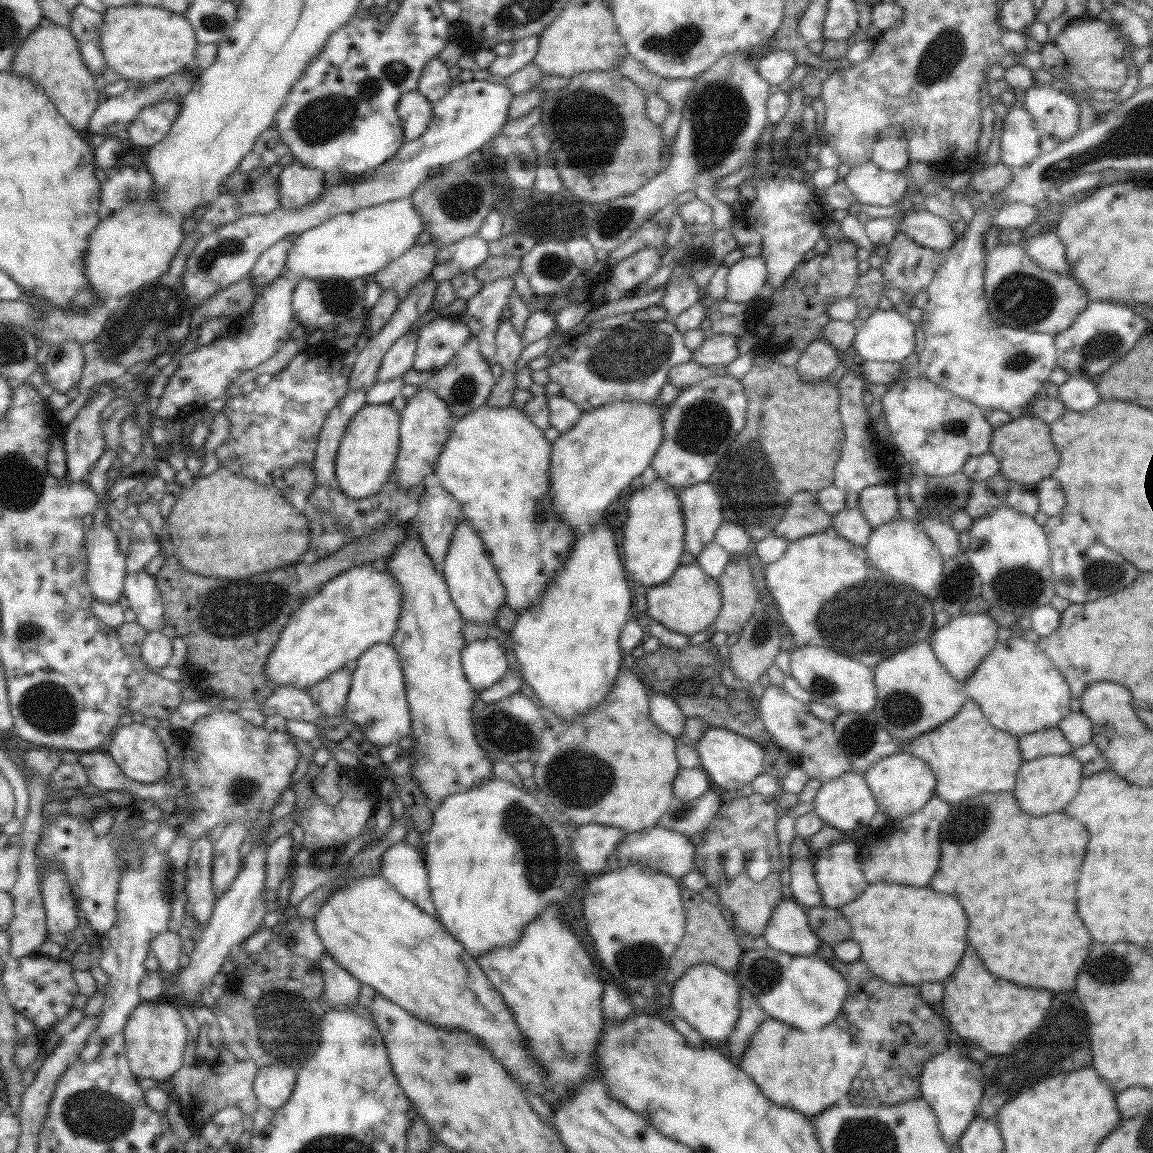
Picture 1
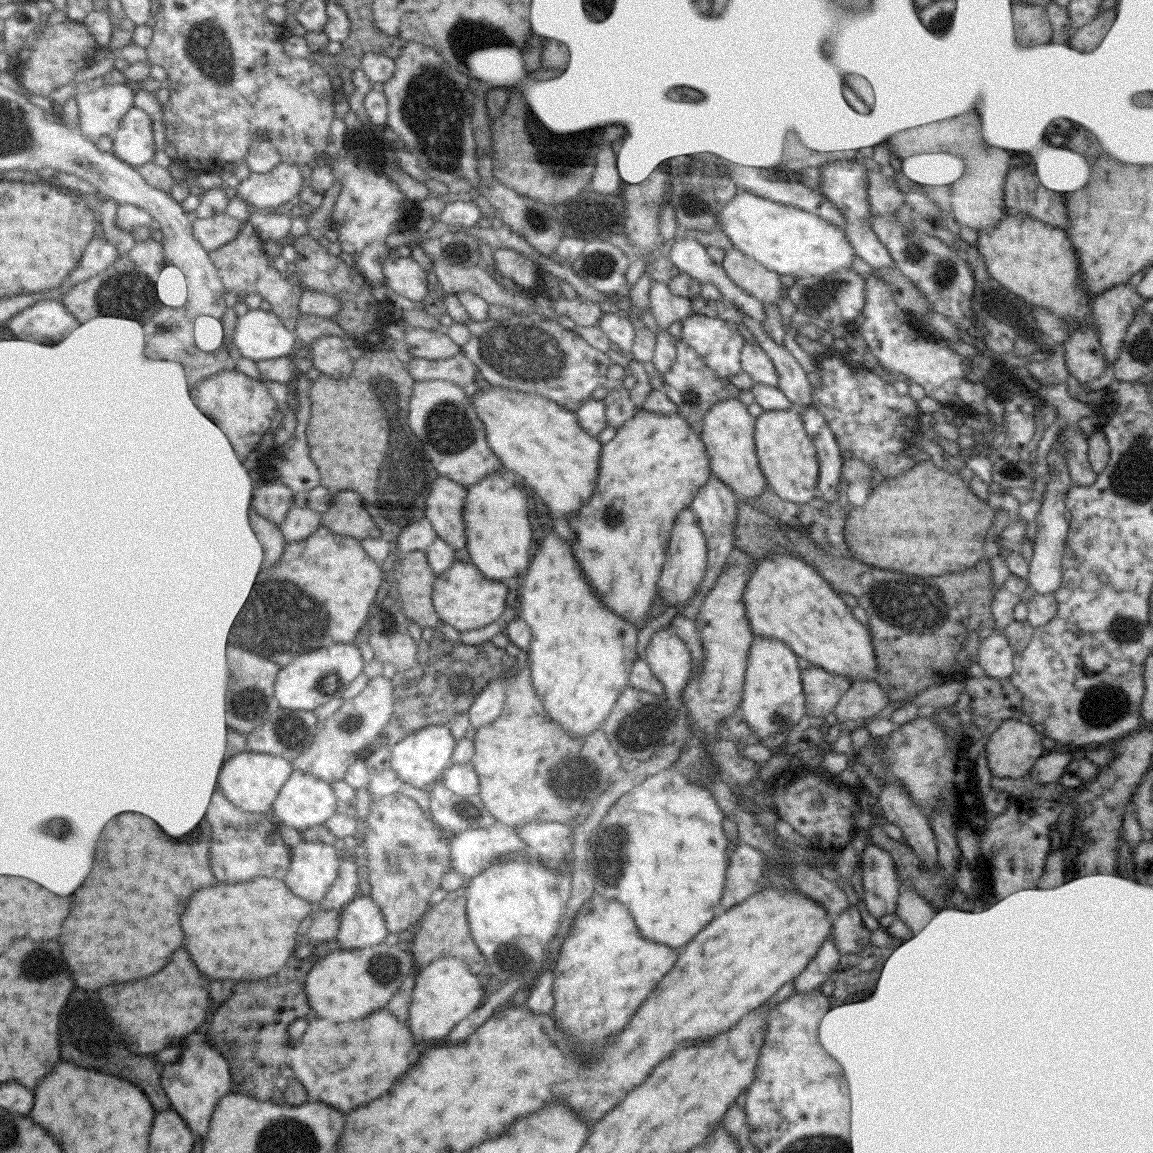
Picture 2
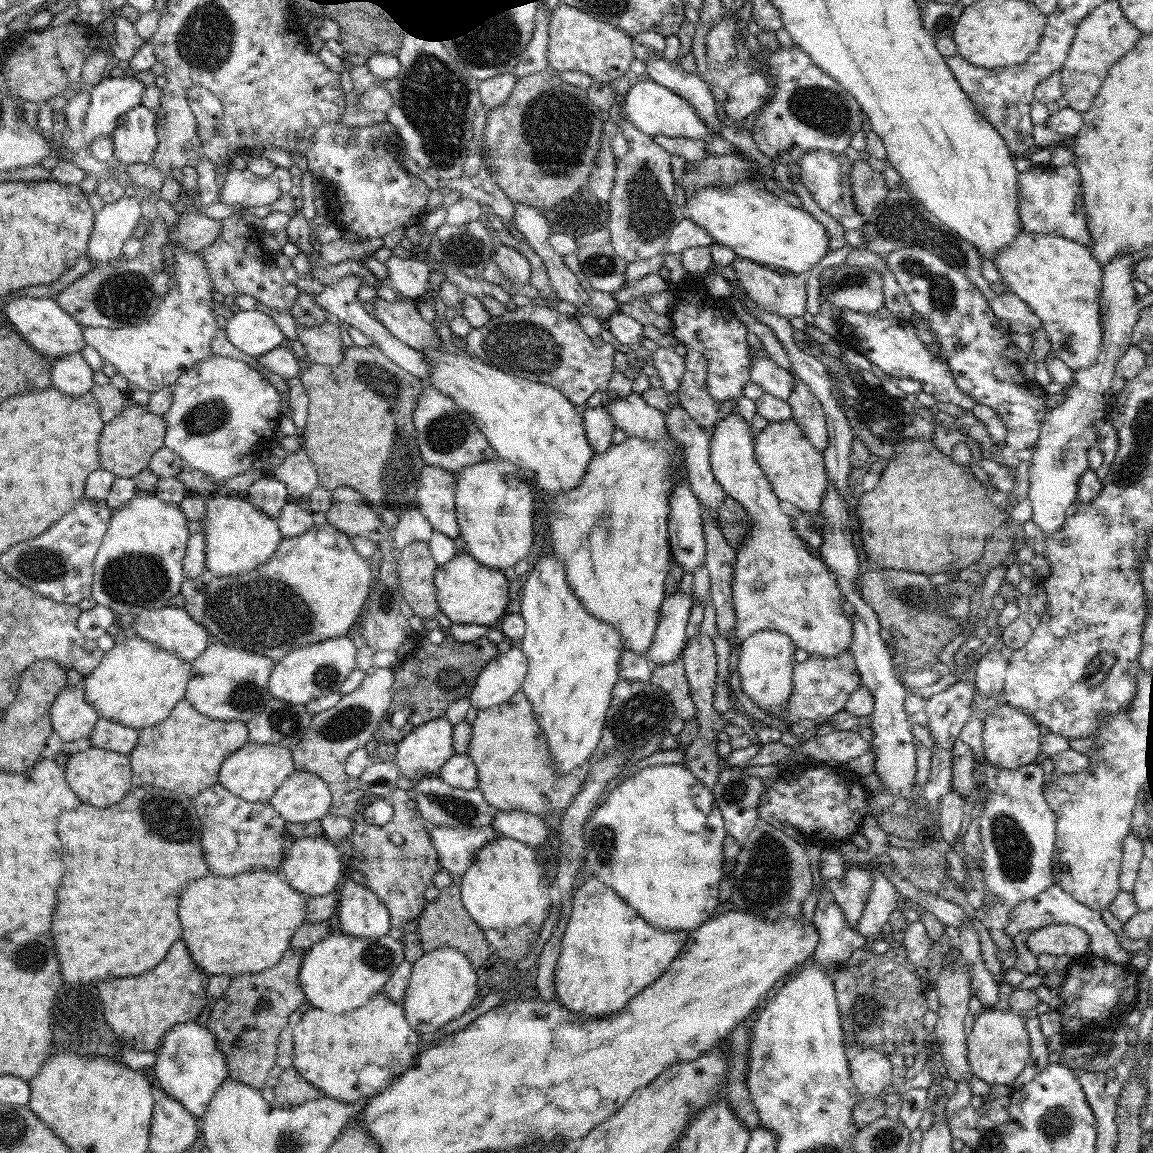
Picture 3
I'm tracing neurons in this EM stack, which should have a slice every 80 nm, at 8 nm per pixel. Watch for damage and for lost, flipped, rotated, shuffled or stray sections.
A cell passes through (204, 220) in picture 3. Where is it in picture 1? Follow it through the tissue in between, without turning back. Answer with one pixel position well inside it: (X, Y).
(924, 228)

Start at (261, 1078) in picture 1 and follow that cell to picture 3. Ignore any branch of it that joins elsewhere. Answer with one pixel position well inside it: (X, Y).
(870, 1071)

